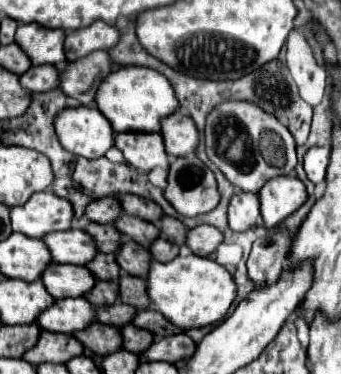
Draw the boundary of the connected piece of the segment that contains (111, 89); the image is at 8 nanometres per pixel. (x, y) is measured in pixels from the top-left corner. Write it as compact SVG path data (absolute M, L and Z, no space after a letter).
M120 66L108 74L108 78L100 84L96 104L110 120L114 132L160 132L162 120L180 108L168 78L144 66Z

